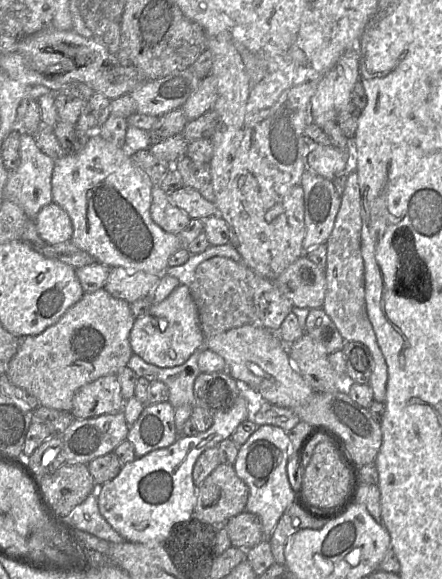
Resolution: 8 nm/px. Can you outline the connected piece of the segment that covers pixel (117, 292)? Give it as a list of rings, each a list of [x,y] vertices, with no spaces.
[[[124,267],[110,268],[104,289],[113,297],[128,303],[145,298],[160,280],[161,275],[130,271]]]

